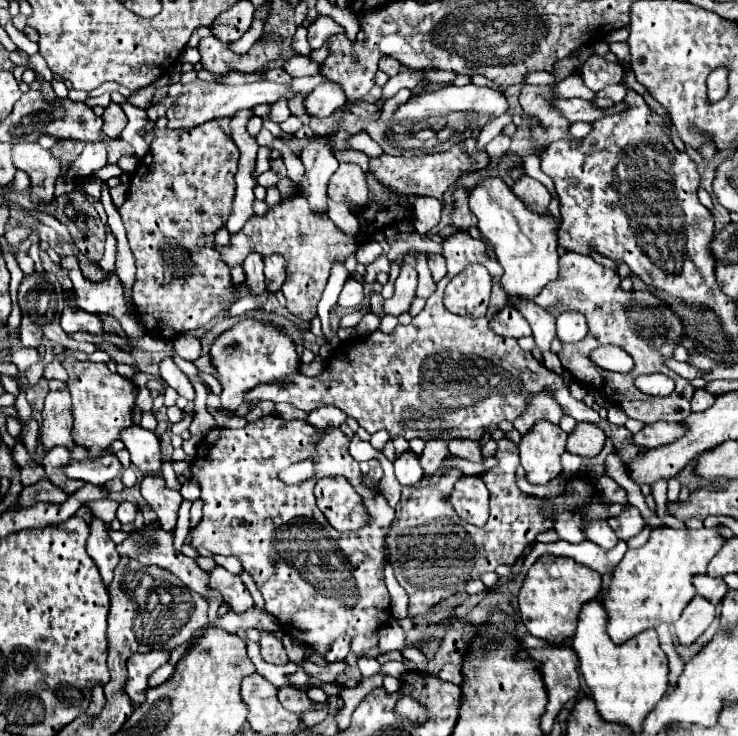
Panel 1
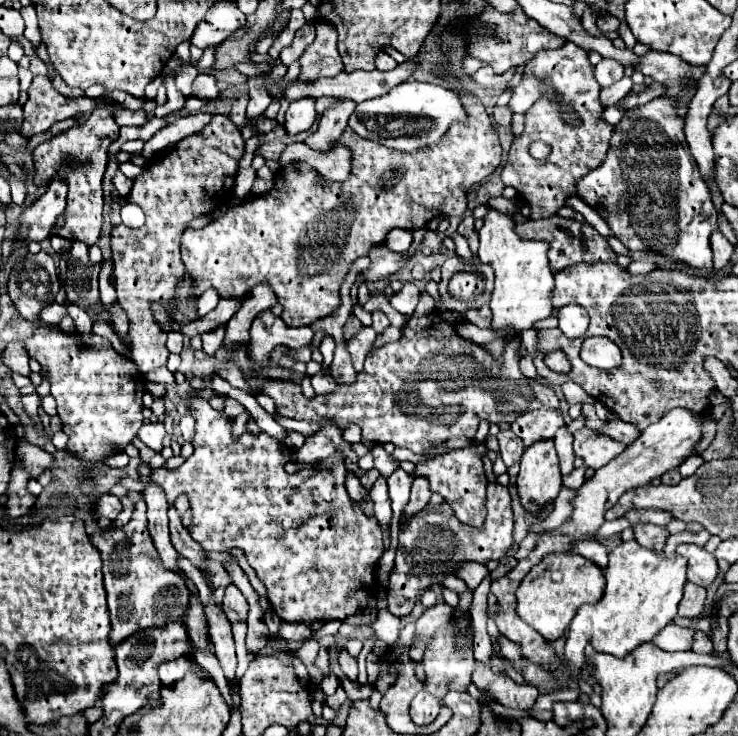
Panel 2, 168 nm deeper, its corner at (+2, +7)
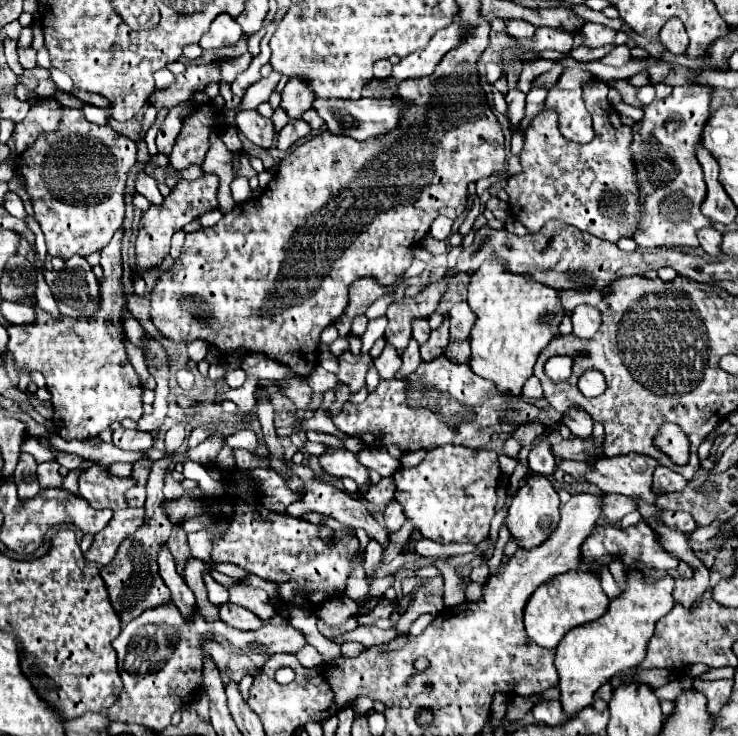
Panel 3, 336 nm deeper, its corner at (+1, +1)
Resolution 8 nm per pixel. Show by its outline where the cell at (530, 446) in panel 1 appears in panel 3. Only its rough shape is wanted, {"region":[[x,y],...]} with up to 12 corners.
{"region":[[542,475],[514,497],[506,527],[520,549],[554,533],[560,499]]}

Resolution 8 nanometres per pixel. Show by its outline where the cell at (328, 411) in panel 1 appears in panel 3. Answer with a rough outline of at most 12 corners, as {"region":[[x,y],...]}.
{"region":[[330,449],[320,457],[326,473],[350,477],[358,487],[370,473],[348,449]]}

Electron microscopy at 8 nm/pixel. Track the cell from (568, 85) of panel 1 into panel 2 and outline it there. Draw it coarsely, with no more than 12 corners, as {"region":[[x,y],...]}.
{"region":[[624,76],[600,91],[604,107],[615,105],[633,83]]}

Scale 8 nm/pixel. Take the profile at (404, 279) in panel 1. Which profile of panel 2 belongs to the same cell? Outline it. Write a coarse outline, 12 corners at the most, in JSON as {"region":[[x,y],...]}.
{"region":[[403,281],[389,305],[405,317],[413,315],[419,287]]}

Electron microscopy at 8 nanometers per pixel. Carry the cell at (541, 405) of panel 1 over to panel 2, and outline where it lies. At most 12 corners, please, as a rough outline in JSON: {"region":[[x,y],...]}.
{"region":[[561,411],[517,415],[511,431],[525,447],[551,439],[565,425]]}

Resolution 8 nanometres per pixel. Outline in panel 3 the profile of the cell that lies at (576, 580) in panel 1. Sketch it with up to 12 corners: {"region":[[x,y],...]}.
{"region":[[584,569],[540,585],[524,611],[536,645],[556,649],[610,601]]}

